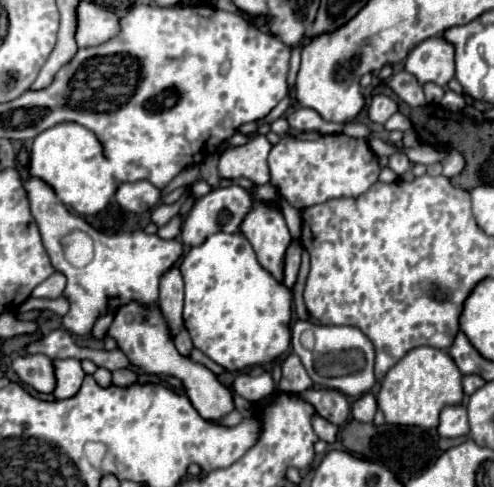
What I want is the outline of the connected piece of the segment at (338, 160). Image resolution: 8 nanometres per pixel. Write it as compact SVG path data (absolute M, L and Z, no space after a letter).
M279 118L271 124L271 132L279 134L281 140L273 146L269 154L271 184L277 186L279 194L289 200L291 206L303 210L313 204L327 202L341 196L359 196L369 190L369 186L379 176L377 156L371 152L367 140L351 138L347 134L325 134L315 140L295 140L287 132L289 124Z

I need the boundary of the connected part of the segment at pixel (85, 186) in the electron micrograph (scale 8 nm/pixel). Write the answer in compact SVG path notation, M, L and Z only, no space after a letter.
M61 122L33 140L29 172L45 180L57 192L59 200L81 216L101 212L117 190L117 182L103 154L103 144L91 130L75 122Z

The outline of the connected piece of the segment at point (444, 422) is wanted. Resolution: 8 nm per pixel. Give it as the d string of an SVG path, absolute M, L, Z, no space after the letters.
M445 406L439 416L439 426L437 426L439 436L445 438L457 438L457 436L467 436L469 434L469 422L467 422L467 410L465 406Z

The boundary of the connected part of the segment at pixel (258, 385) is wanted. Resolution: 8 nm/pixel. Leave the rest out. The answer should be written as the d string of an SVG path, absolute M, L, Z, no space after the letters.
M269 372L261 376L239 374L233 382L234 393L250 402L258 402L273 392L273 378Z

